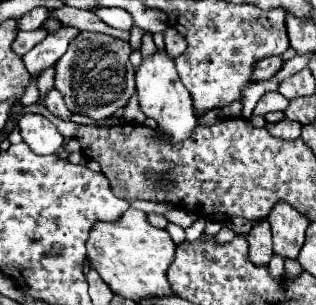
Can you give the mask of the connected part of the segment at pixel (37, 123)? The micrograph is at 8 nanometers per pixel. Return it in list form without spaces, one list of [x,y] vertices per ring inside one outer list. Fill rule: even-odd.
[[[24,114],[18,122],[24,142],[36,154],[56,154],[64,146],[64,136],[42,114]]]

